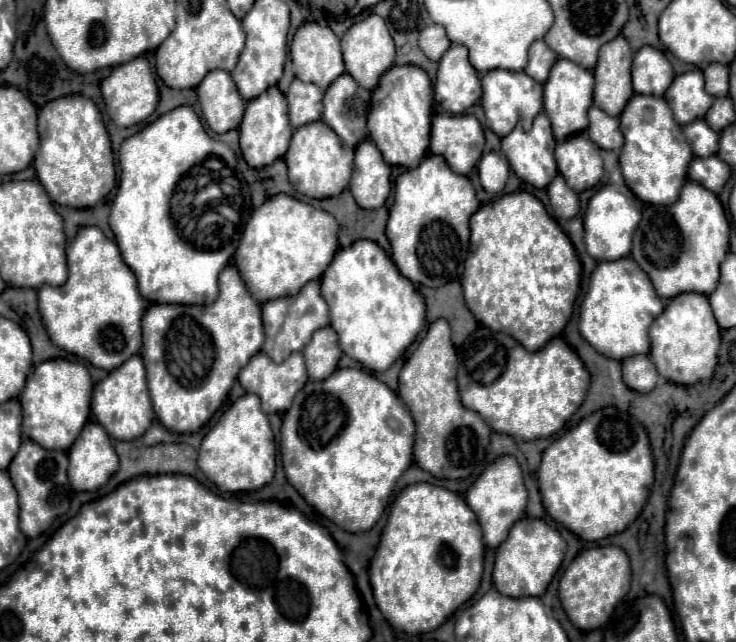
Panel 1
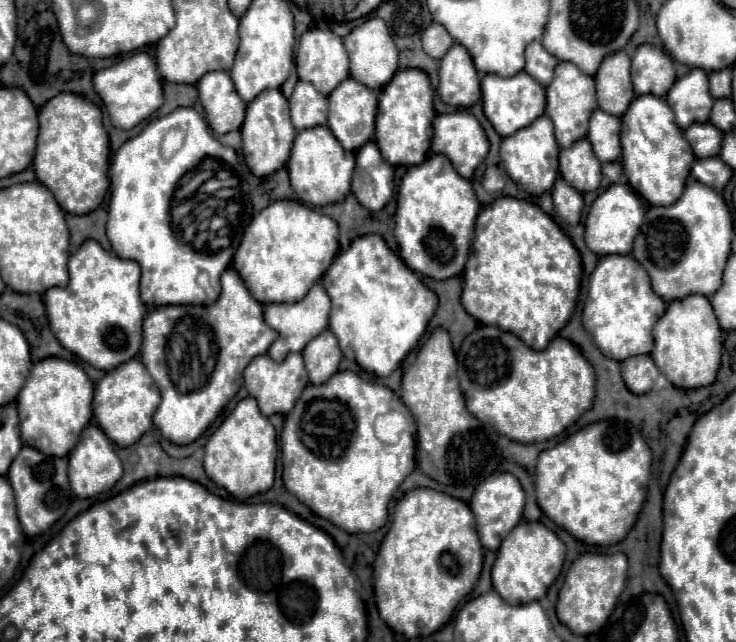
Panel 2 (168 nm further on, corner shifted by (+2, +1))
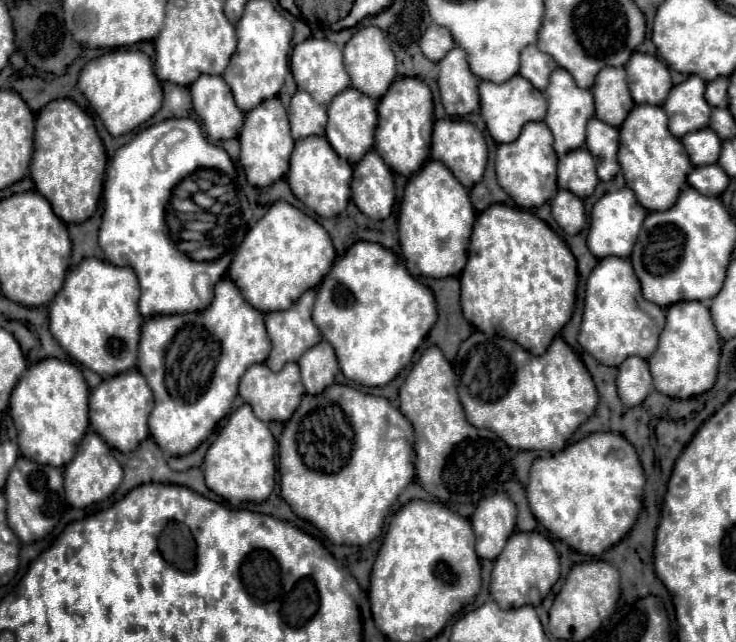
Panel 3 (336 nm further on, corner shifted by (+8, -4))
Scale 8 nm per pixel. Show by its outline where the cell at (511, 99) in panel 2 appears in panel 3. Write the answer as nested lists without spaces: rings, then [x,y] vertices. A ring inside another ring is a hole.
[[[515,75],[505,83],[491,83],[481,81],[479,83],[479,95],[481,95],[481,117],[487,123],[487,131],[497,143],[511,143],[521,133],[523,125],[529,121],[543,121],[547,111],[547,101],[541,91],[537,91],[525,77]]]

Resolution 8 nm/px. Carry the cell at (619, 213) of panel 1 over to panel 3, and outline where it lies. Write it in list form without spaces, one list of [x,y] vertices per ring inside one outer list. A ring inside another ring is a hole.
[[[629,187],[605,193],[593,205],[593,211],[591,211],[591,225],[589,225],[589,235],[587,235],[587,245],[589,245],[591,253],[595,257],[599,257],[599,259],[611,257],[611,255],[615,255],[615,257],[629,257],[645,217],[647,217],[645,207],[641,207],[637,203],[637,199],[635,199],[633,191],[629,191]]]

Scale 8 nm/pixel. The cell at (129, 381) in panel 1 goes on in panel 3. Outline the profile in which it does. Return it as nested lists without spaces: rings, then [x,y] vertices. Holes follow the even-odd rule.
[[[137,369],[109,377],[97,389],[91,391],[91,397],[89,397],[91,429],[99,433],[113,449],[133,451],[143,439],[149,437],[147,419],[149,419],[149,413],[153,411],[153,401],[155,401],[153,391],[149,389],[149,385],[145,383],[145,377]]]

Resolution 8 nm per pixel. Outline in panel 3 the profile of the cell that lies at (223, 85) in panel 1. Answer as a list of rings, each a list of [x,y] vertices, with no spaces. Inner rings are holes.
[[[201,75],[191,87],[191,99],[193,99],[193,109],[203,121],[205,133],[211,141],[223,141],[223,139],[233,139],[241,133],[243,127],[243,111],[235,105],[233,93],[229,91],[229,85],[221,75]]]

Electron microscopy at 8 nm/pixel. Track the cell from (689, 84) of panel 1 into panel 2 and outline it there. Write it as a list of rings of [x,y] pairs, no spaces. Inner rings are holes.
[[[693,68],[689,74],[675,80],[675,86],[671,86],[665,100],[675,112],[675,122],[679,128],[685,130],[695,122],[707,122],[713,106],[707,74],[699,68]]]

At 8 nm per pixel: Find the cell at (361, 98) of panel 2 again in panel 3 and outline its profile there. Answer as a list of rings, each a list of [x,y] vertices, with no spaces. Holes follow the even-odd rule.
[[[347,87],[331,101],[327,113],[329,113],[327,139],[331,147],[337,151],[337,155],[341,155],[351,165],[355,165],[373,147],[373,131],[377,127],[377,103],[367,95],[363,95],[361,91]]]

